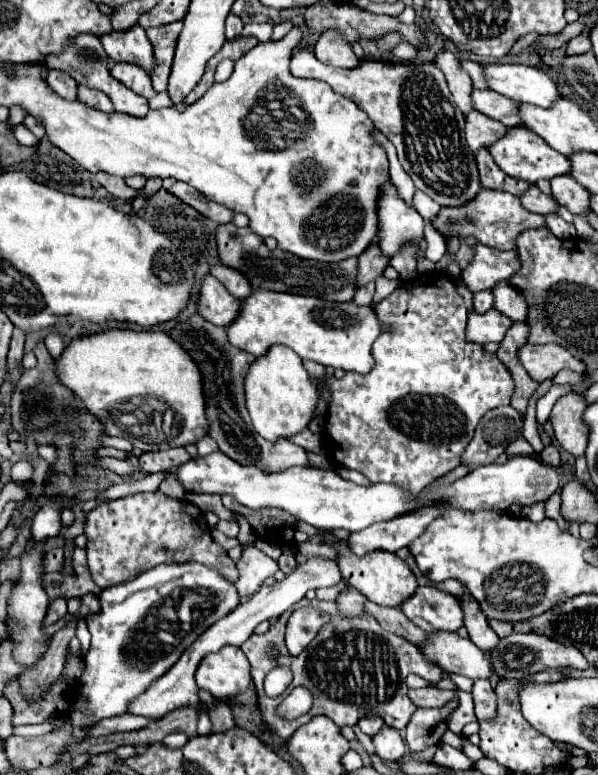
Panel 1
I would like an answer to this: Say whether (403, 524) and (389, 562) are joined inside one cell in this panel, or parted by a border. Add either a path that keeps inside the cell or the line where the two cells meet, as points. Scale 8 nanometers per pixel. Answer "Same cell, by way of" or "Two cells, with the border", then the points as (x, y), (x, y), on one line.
Two cells, with the border (348, 539), (352, 551), (355, 551), (355, 554), (359, 556), (378, 549), (391, 551), (392, 553), (397, 552)

